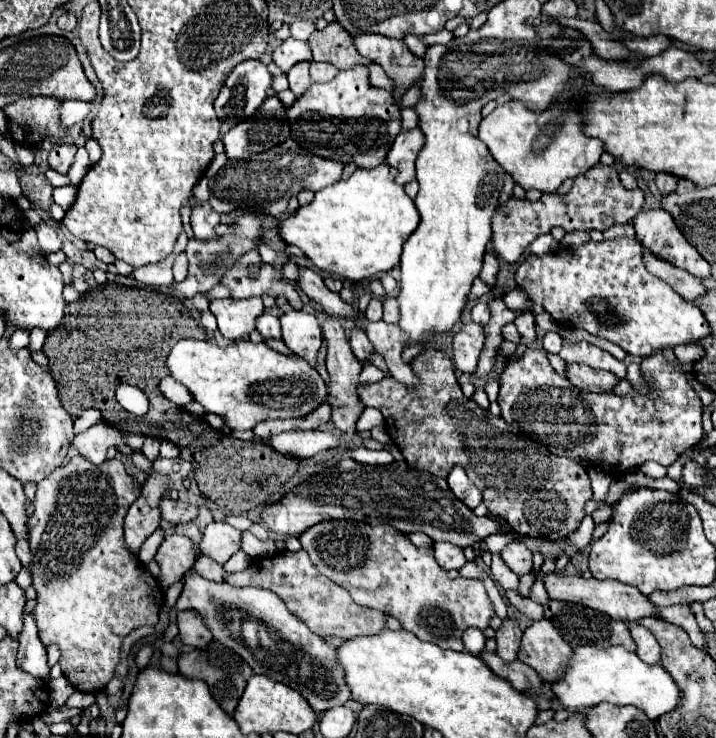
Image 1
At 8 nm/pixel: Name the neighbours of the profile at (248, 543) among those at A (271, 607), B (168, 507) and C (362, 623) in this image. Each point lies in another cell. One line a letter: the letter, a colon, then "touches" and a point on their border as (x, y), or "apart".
A: apart
B: apart
C: touches (264, 557)

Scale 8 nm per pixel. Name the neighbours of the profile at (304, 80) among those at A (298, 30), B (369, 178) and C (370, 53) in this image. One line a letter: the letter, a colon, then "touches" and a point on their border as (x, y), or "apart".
A: apart
B: apart
C: apart

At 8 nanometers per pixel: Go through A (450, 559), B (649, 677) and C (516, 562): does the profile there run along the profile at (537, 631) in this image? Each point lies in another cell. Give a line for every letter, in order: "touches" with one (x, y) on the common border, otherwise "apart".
A: apart
B: touches (564, 668)
C: apart

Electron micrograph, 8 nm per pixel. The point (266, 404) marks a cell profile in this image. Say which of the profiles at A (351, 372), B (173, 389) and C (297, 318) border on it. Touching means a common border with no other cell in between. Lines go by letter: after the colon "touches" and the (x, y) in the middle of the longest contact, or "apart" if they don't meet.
A: touches (326, 391)
B: touches (184, 385)
C: touches (305, 360)

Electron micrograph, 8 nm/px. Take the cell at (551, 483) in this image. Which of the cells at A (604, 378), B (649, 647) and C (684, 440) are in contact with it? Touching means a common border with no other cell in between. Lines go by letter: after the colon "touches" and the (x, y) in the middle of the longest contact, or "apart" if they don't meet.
A: apart
B: apart
C: touches (537, 441)

